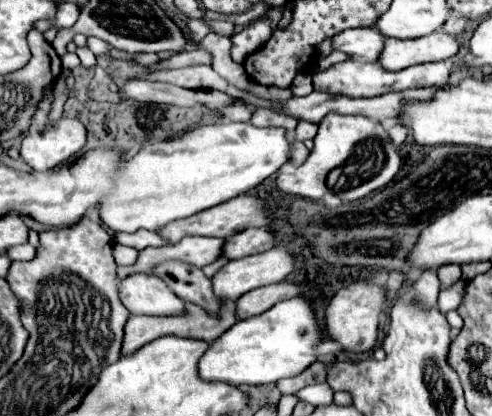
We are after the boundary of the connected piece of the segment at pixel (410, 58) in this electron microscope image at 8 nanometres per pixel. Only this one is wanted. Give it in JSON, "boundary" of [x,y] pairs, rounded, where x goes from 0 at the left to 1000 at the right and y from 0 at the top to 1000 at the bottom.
{"boundary":[[[882,77],[870,87],[809,96],[785,91],[772,154],[780,168],[821,168],[841,154],[862,149],[898,149],[919,139],[931,125],[931,101],[907,77]]]}

